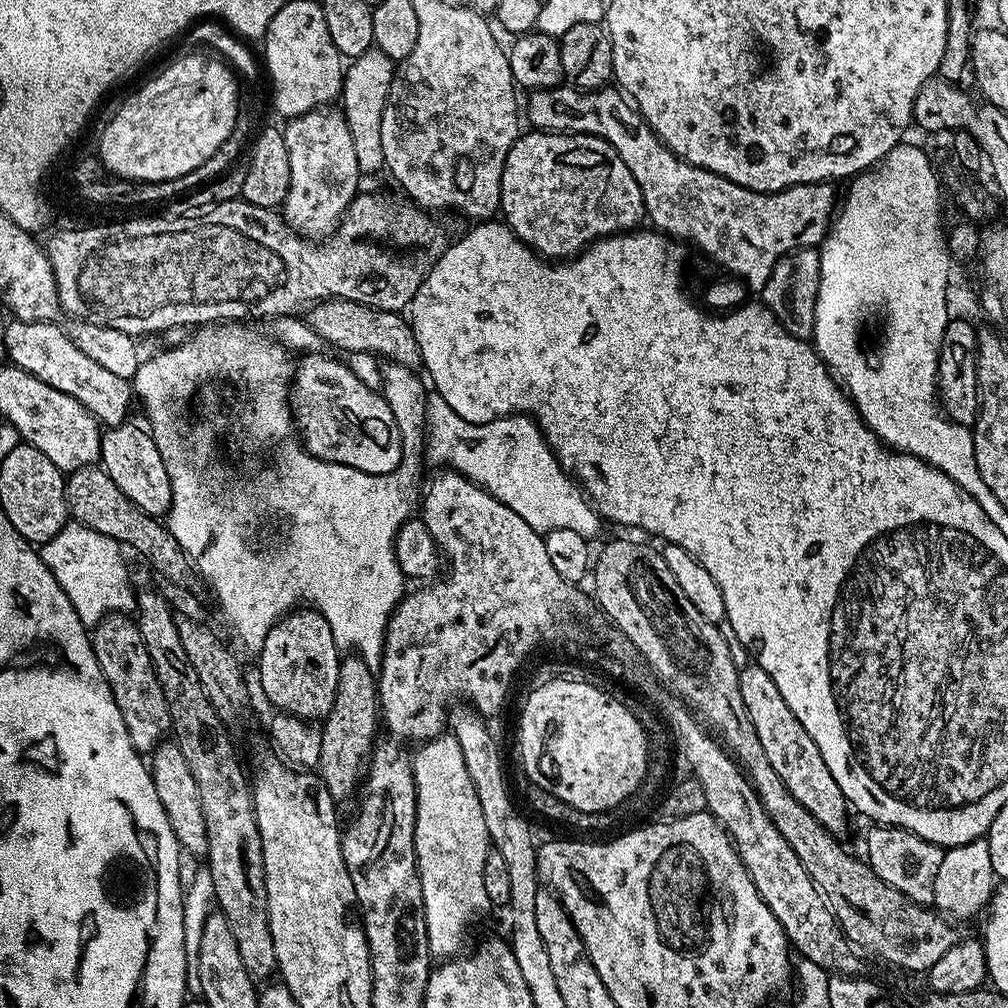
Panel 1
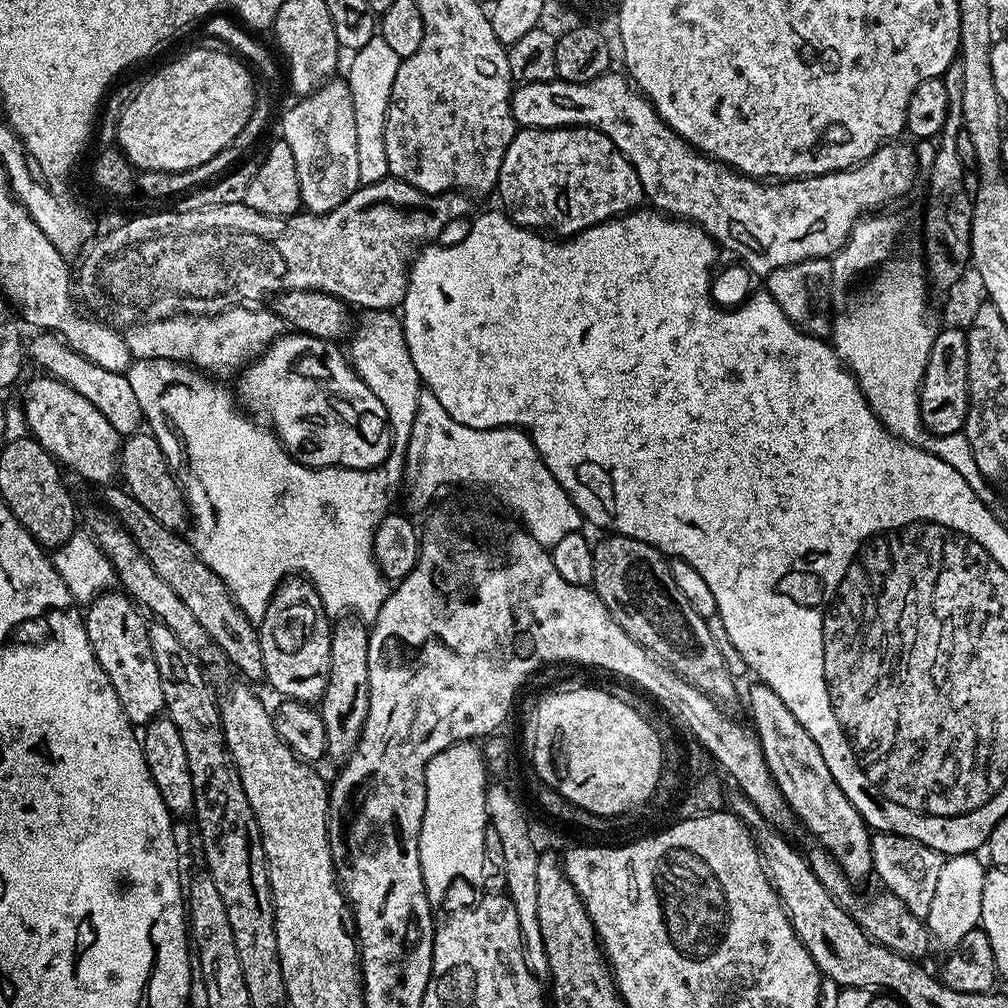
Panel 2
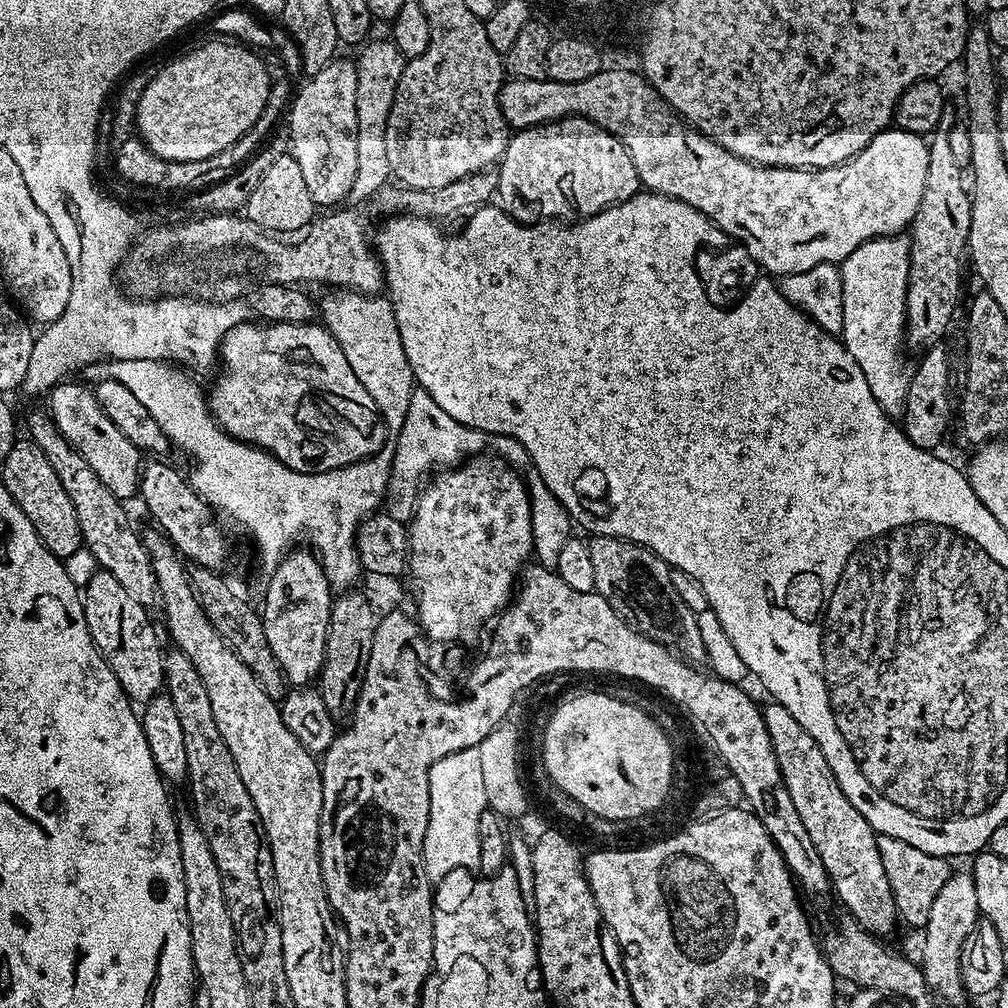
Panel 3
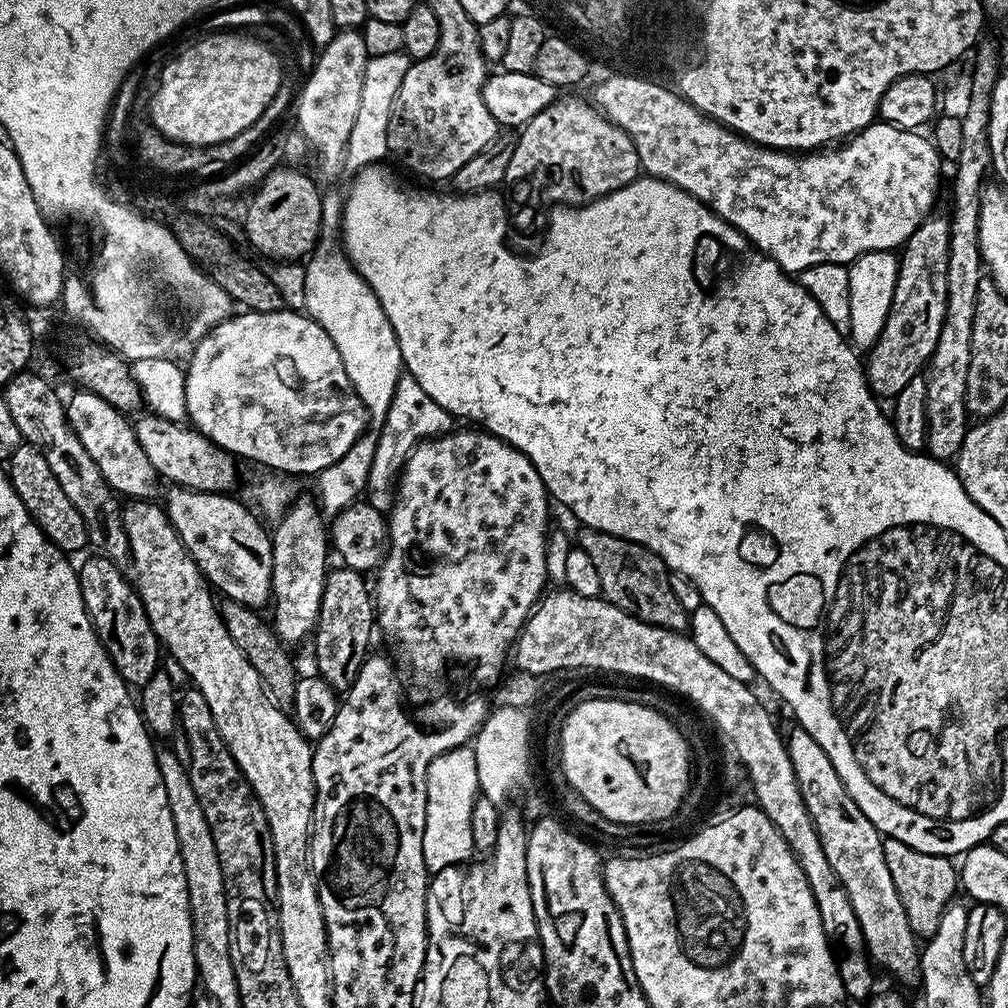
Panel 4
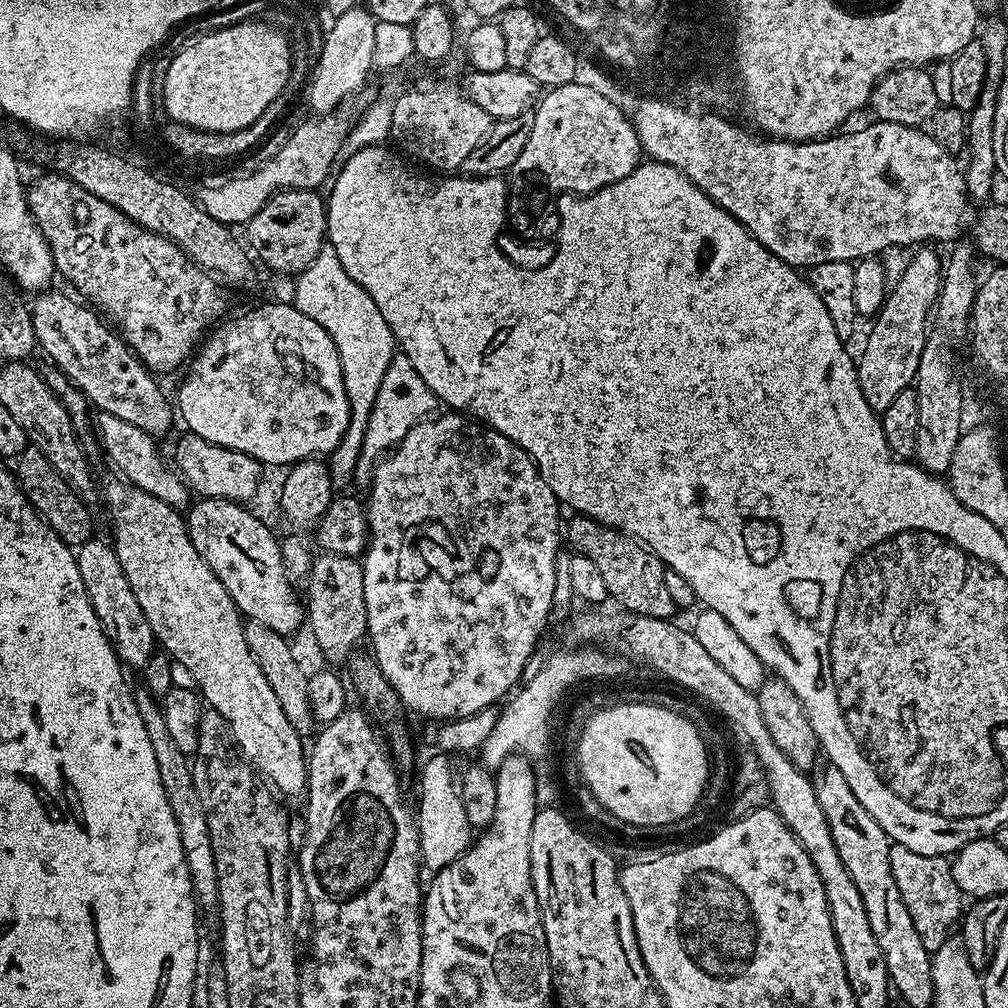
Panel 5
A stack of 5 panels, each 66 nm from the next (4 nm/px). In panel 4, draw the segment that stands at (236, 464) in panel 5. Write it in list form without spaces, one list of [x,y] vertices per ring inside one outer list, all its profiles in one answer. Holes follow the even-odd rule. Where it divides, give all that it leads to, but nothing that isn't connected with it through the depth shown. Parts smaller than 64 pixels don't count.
[[[155,414],[147,415],[137,415],[131,423],[138,444],[145,451],[146,458],[150,458],[150,464],[154,466],[157,477],[164,479],[165,476],[169,485],[192,488],[195,492],[228,494],[233,491],[232,487],[236,484],[237,457],[220,448],[213,440],[207,440],[201,432],[197,432],[191,426]]]

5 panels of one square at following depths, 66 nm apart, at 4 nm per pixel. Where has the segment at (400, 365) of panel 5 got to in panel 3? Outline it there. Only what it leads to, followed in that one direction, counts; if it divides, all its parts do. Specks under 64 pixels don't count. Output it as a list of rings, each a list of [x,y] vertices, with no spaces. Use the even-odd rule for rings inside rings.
[[[416,386],[410,394],[410,406],[406,406],[402,430],[395,433],[394,440],[396,445],[393,446],[392,452],[390,451],[388,486],[382,508],[390,514],[390,518],[407,521],[414,510],[418,489],[425,477],[433,470],[459,465],[483,453],[487,449],[484,447],[487,446],[488,440],[490,441],[490,436],[487,432],[468,428],[462,422],[450,418],[450,414],[446,414],[446,410],[442,410],[442,406],[438,406],[438,402],[434,402],[434,398],[430,398],[430,394],[426,394],[424,388]]]

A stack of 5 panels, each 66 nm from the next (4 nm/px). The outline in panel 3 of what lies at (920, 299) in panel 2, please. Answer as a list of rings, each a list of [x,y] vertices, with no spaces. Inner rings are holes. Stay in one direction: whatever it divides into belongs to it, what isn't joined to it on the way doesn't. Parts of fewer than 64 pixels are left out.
[[[907,235],[880,236],[877,240],[867,240],[854,254],[850,254],[839,265],[842,274],[842,322],[845,348],[858,362],[874,398],[882,406],[886,415],[896,418],[904,411],[904,399],[908,389],[909,373],[904,372],[904,352],[902,345],[906,340],[904,311],[906,310],[906,290],[908,289],[908,271],[910,270],[910,239]]]

